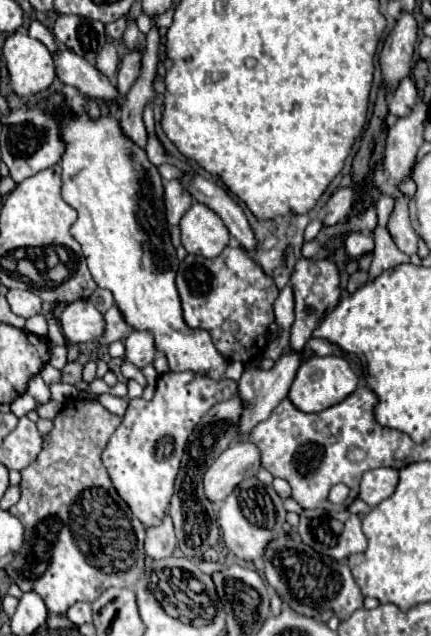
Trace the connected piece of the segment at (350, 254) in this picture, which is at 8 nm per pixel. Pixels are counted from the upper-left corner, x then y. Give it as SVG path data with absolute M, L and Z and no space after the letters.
M351 232L345 238L345 246L347 246L347 258L361 258L365 252L373 250L373 238L369 234L363 232Z

